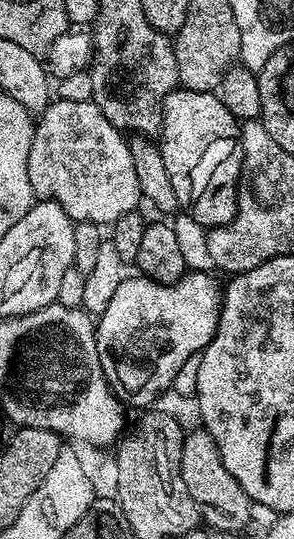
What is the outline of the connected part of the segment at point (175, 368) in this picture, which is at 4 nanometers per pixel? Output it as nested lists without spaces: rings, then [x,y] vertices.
[[[188,271],[171,285],[151,281],[143,275],[125,276],[118,291],[114,291],[114,299],[110,299],[106,311],[98,315],[95,322],[98,359],[102,363],[109,389],[125,406],[133,405],[136,411],[151,406],[151,401],[159,393],[168,393],[172,389],[172,381],[182,365],[191,356],[203,353],[210,339],[214,339],[214,331],[220,318],[222,289],[219,284],[216,286],[212,275],[208,271]]]

